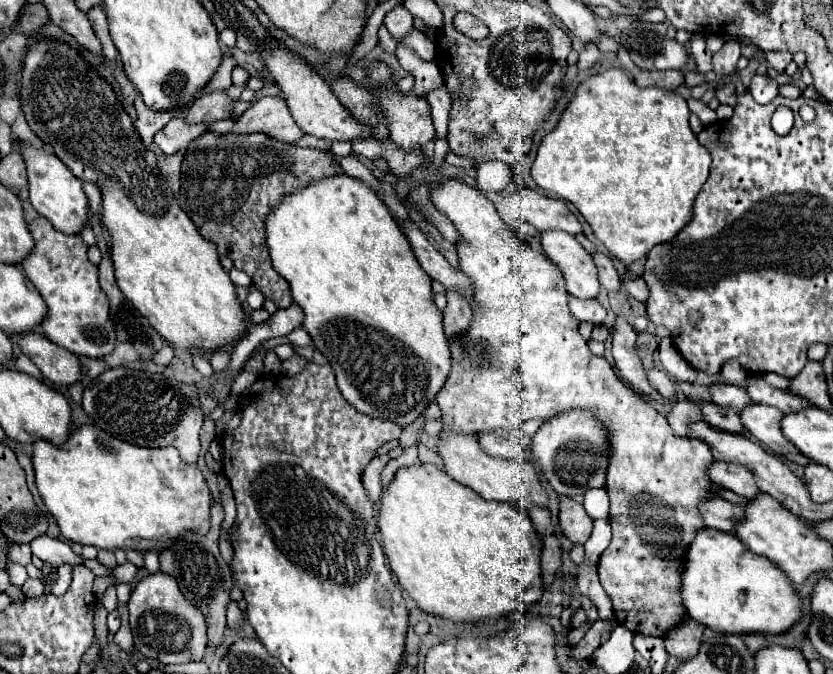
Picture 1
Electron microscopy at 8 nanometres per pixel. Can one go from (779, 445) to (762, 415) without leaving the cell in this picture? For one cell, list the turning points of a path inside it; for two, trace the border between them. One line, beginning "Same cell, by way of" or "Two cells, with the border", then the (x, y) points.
Same cell, by way of (764, 432)

